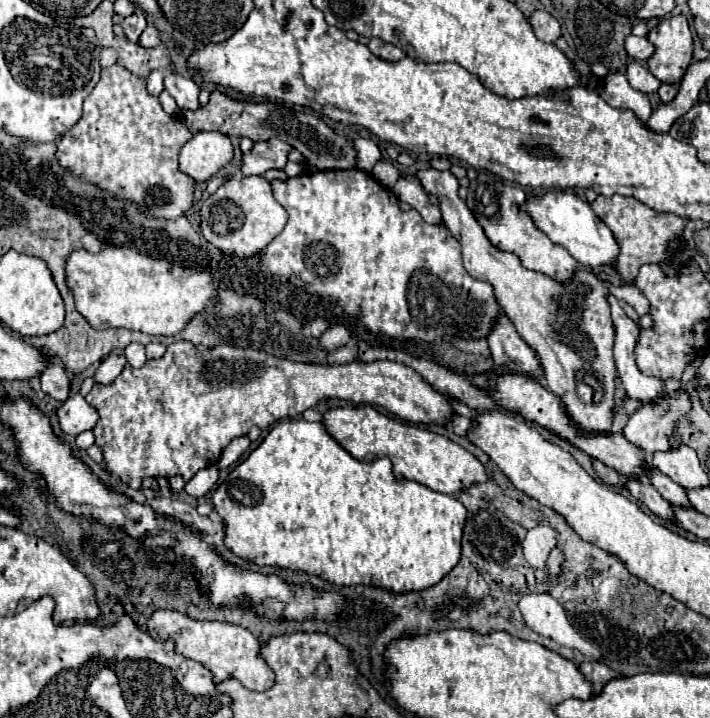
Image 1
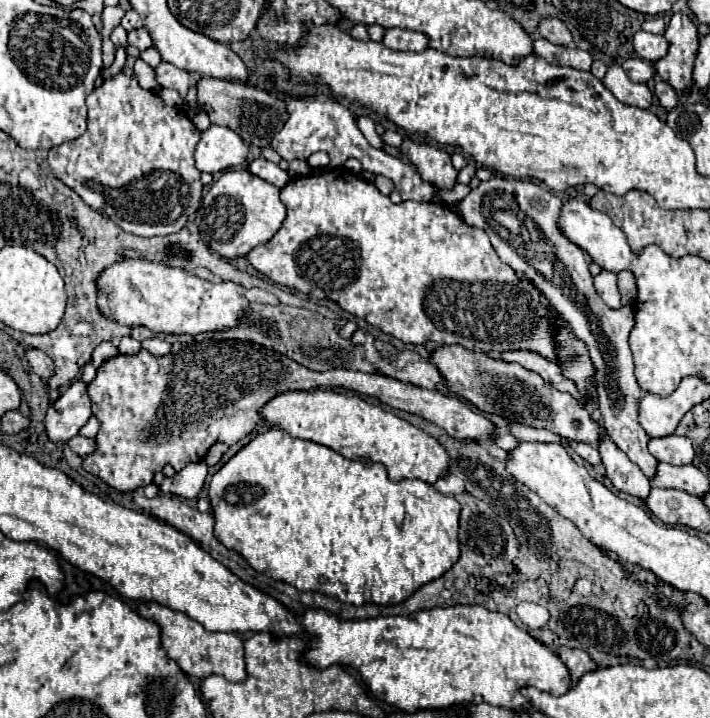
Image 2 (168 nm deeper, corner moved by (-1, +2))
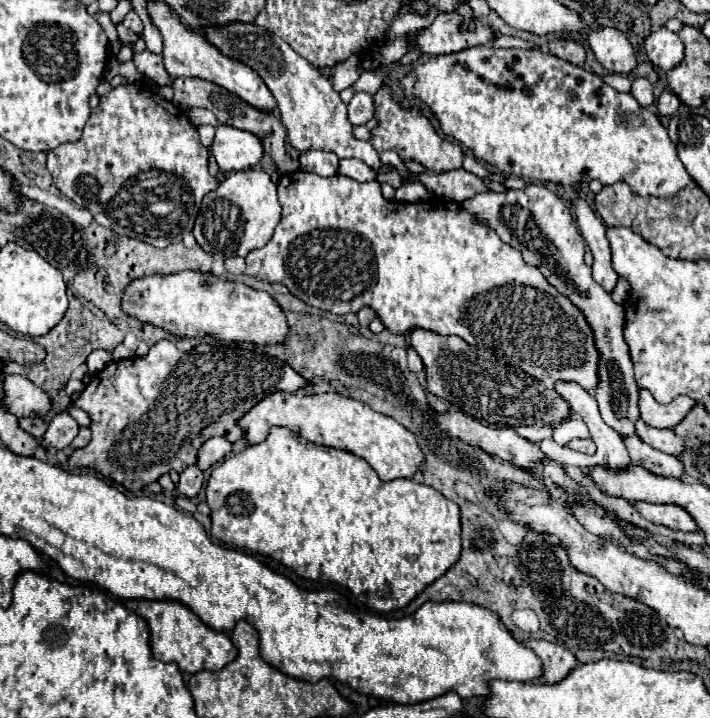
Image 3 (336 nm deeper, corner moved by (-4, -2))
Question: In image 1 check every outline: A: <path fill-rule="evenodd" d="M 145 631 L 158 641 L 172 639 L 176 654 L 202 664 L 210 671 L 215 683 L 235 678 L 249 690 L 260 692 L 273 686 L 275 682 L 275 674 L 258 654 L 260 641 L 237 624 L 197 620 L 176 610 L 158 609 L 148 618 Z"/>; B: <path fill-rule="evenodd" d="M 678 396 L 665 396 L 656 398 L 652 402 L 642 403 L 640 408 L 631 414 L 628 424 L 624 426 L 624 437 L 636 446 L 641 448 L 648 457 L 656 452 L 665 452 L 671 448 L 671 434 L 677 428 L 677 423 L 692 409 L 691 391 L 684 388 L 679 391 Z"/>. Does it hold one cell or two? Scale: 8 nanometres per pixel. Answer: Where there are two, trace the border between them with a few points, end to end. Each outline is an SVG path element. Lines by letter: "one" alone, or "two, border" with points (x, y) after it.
A: one
B: one

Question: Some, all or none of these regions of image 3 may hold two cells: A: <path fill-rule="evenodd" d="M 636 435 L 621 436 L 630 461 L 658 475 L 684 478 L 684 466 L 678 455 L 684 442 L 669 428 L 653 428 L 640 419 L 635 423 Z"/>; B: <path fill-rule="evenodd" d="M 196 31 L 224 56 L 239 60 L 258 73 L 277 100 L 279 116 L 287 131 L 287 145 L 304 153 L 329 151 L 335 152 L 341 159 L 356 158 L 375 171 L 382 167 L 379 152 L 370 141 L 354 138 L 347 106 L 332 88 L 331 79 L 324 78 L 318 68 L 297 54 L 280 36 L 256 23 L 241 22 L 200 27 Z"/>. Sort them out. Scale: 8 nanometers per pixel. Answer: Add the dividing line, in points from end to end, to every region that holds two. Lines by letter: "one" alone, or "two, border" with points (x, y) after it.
A: two, border (636, 435), (653, 447), (676, 456)
B: one

